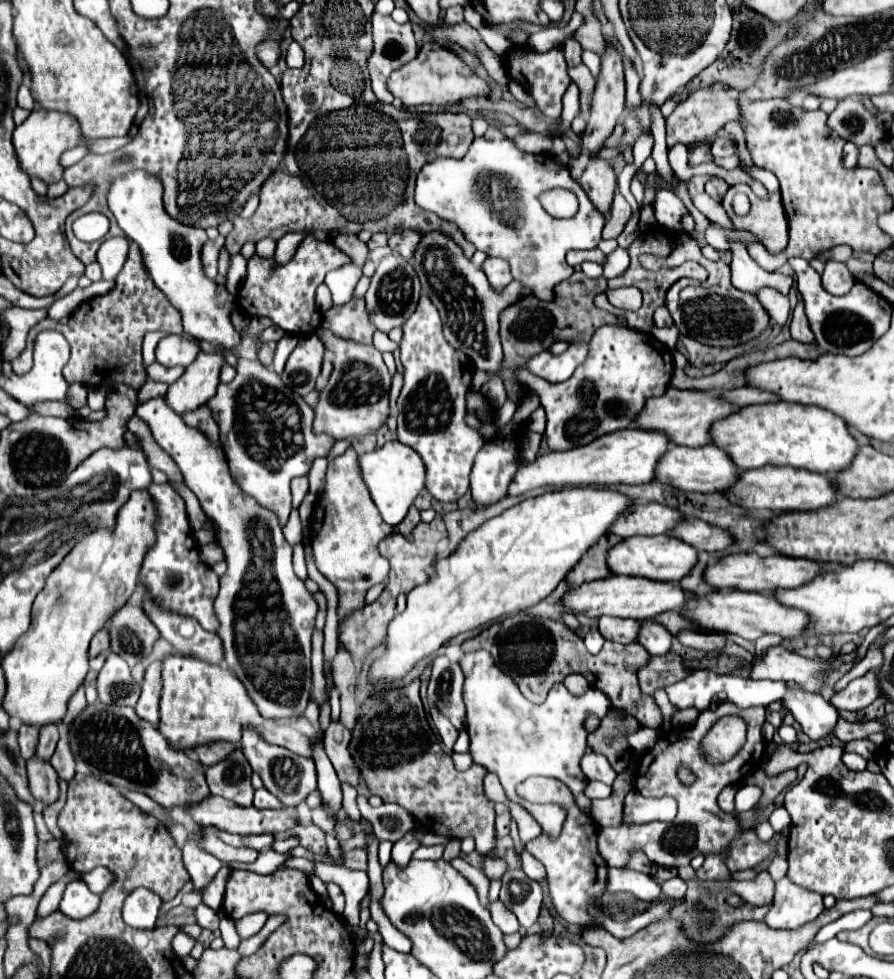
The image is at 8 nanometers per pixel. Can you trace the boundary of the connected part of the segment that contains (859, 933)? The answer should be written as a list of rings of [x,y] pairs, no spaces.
[[[867,923],[865,927],[861,927],[861,929],[857,929],[857,931],[841,931],[839,935],[837,935],[837,939],[839,941],[847,941],[847,943],[855,943],[855,945],[859,945],[859,947],[863,947],[867,953],[869,953],[869,947],[867,947],[867,935],[871,933],[871,929],[873,929],[873,923]]]

